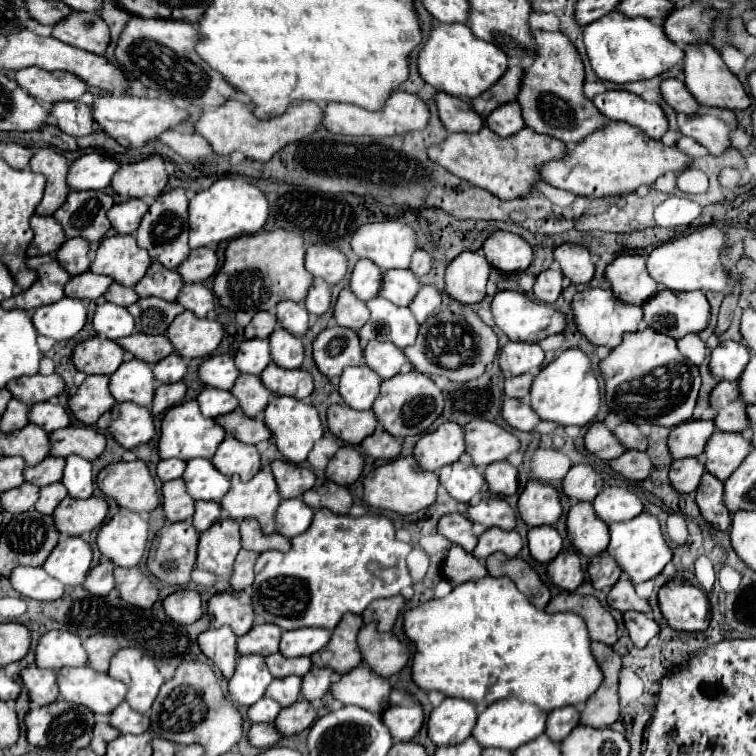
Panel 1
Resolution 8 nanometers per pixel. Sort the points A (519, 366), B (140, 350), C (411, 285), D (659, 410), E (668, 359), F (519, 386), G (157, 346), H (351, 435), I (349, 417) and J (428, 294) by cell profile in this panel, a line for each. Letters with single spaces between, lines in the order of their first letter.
A
B G
C
D E
F
H I
J

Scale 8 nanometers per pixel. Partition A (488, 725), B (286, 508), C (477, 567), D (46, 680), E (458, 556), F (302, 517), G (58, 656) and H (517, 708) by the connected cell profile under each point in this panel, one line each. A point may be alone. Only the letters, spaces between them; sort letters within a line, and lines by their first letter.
A H
B F
C E
D
G

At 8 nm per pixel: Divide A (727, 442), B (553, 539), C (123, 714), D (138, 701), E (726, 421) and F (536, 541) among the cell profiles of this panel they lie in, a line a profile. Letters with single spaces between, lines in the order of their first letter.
A
B F
C
D
E

